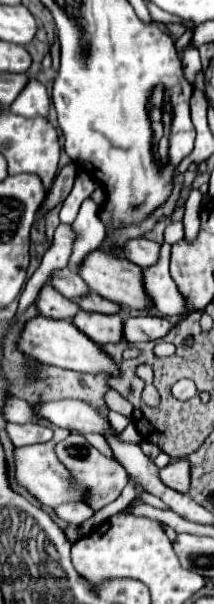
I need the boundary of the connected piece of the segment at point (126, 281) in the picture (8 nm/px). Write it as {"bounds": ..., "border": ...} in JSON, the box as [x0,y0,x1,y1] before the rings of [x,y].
{"bounds":[77,249,151,309],"border":[[[95,249],[77,267],[77,273],[89,285],[91,291],[95,291],[97,295],[101,295],[101,297],[105,297],[113,303],[121,303],[121,305],[127,305],[127,307],[133,307],[133,309],[151,307],[151,303],[147,301],[147,295],[143,295],[143,287],[141,287],[143,283],[139,281],[141,269],[121,255],[113,255],[113,253],[105,253],[103,249]]]}

